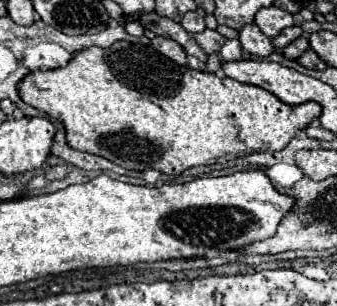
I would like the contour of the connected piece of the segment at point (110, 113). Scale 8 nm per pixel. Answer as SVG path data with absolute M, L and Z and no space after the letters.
M117 42L111 48L83 48L73 54L67 66L29 72L21 84L17 84L17 90L25 104L63 124L65 140L73 150L107 158L127 170L141 172L153 168L171 176L191 166L211 166L253 152L283 150L297 132L305 130L307 124L321 114L317 102L289 106L263 88L177 66L153 46L131 42Z

